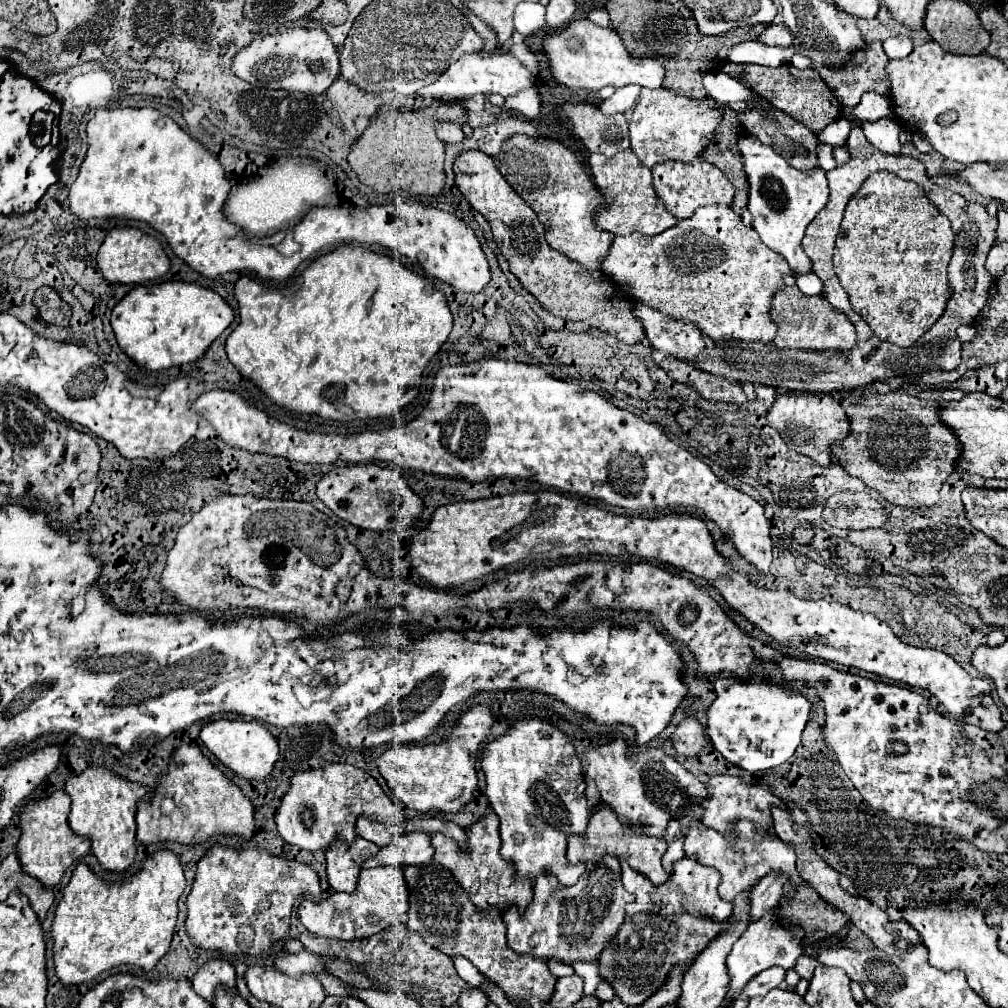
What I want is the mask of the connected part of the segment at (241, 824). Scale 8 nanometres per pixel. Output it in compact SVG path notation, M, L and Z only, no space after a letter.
M180 744L174 750L166 774L160 776L152 802L138 804L136 824L136 840L142 846L172 840L186 848L194 848L204 846L218 834L250 840L254 836L254 806L240 788L236 788L218 768L212 766L198 746Z

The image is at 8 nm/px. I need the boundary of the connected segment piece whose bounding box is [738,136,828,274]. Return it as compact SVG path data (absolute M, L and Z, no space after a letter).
M752 136L740 138L738 144L744 156L744 172L748 174L748 182L750 182L748 210L752 212L752 220L754 220L752 228L758 232L760 240L768 248L772 248L774 252L786 258L792 272L796 274L812 272L812 264L806 252L802 250L802 238L804 238L806 226L828 204L826 172L822 168L816 168L812 172L800 172L792 168L770 146L762 144Z

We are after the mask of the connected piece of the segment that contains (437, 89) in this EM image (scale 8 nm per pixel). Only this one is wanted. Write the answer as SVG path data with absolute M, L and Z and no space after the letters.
M464 54L436 82L422 88L418 94L420 96L430 96L434 100L444 100L444 102L466 100L466 98L472 98L476 94L484 94L484 96L500 94L500 96L508 98L508 96L520 92L522 88L526 88L530 84L532 84L530 72L510 54L488 54L488 56Z

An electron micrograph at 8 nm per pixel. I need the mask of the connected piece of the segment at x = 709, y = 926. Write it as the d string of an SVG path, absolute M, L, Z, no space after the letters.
M638 914L632 918L626 916L622 926L620 936L614 938L600 956L600 976L610 982L618 998L630 1006L640 1006L648 996L652 996L664 984L672 966L700 954L720 930L718 922L688 914L680 916L676 922L668 922L666 918L652 914Z

